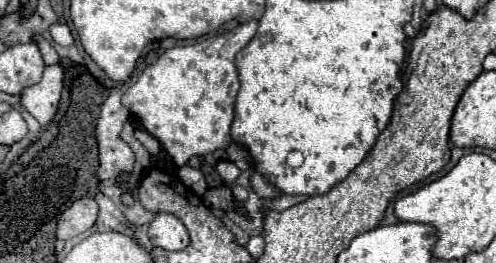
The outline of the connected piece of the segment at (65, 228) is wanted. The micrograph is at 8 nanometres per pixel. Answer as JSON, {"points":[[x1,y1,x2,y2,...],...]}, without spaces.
{"points":[[79,199,75,201,69,209,65,209,65,213,61,215,59,223,57,223,57,239,71,239,75,235,81,235,85,231,89,231,99,215,99,207,95,203,95,199]]}

